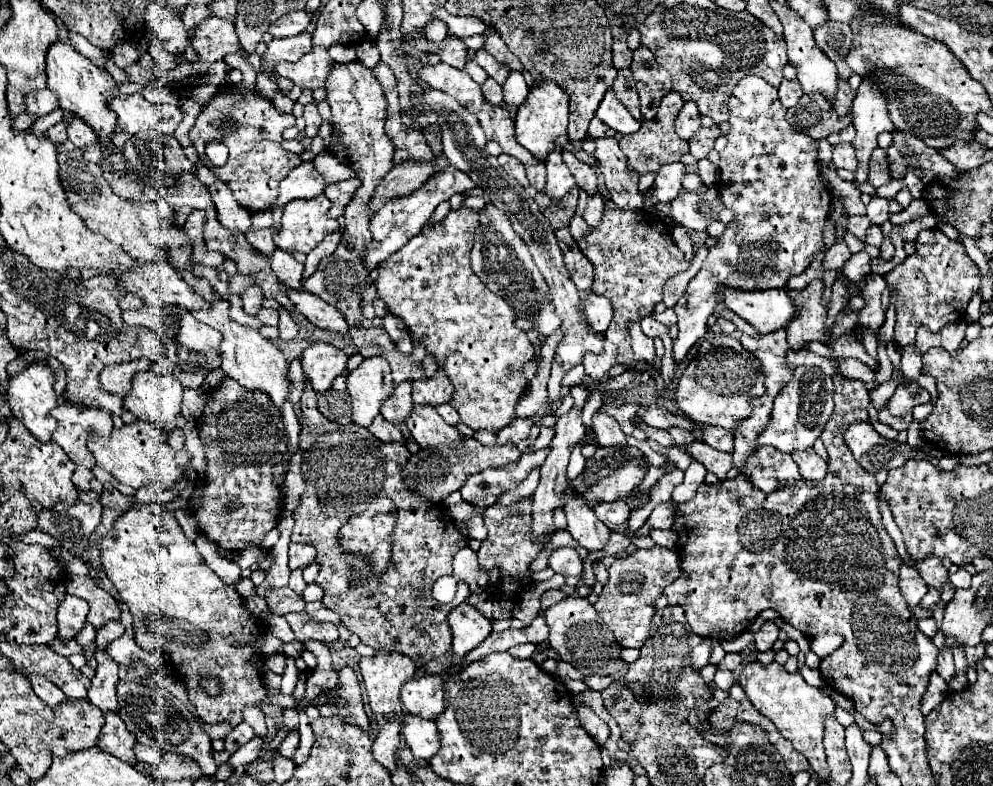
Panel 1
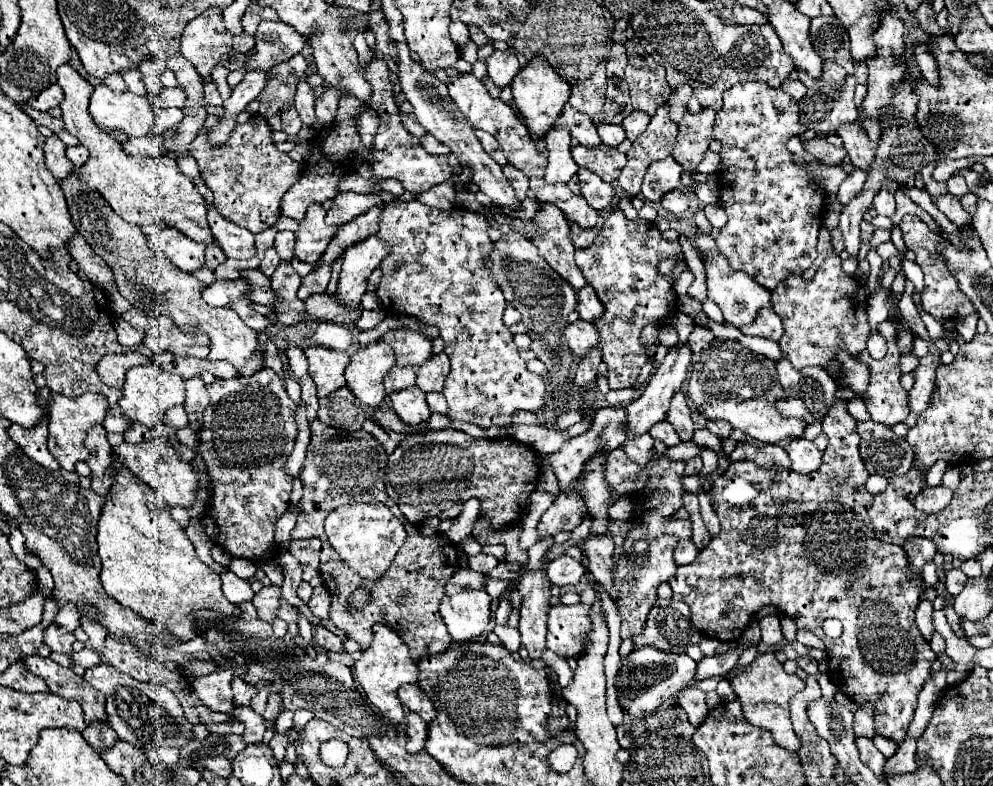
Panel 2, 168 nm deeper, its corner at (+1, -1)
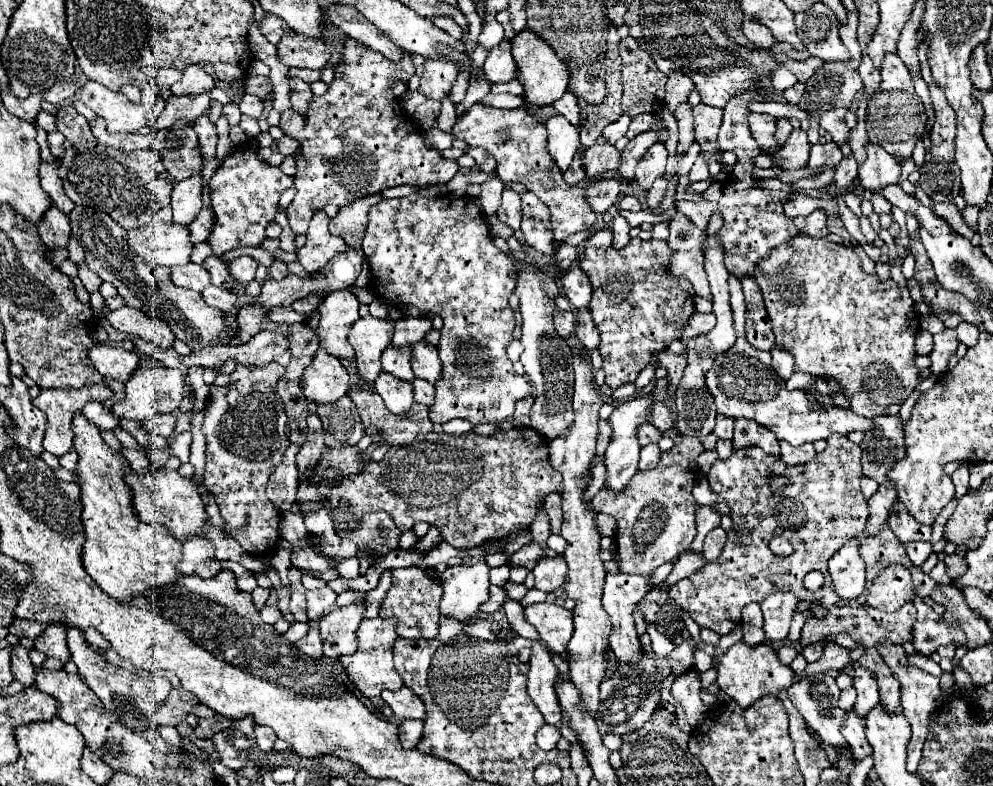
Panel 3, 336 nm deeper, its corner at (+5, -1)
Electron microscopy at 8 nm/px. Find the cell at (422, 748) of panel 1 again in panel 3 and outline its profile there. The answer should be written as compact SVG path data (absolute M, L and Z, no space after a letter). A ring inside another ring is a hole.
M403 720L399 726L399 738L401 738L401 746L411 750L417 746L417 742L423 736L423 722L421 720Z

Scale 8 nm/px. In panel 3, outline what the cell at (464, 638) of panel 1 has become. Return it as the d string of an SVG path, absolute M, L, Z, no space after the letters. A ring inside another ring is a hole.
M465 558L463 564L451 566L441 576L443 598L441 616L461 620L477 620L479 606L489 600L489 566L483 558Z

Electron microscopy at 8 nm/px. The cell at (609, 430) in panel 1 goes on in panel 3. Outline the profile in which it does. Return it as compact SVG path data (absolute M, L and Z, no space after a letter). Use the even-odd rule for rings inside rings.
M649 444L645 448L641 448L641 458L639 458L639 470L651 470L657 466L659 462L659 446L657 444Z

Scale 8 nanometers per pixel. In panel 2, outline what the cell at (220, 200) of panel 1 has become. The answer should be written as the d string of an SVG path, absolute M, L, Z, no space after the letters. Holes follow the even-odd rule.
M209 208L207 222L213 238L225 250L227 258L245 260L255 256L255 244L251 232L245 232L245 228L237 228L235 224L229 224L229 220L223 220L215 208Z

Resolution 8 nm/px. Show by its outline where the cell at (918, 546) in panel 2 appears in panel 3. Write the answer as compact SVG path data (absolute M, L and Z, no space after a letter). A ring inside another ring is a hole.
M899 504L895 512L889 516L889 528L893 528L901 546L907 546L917 540L931 540L931 526L925 526L917 522L913 516L909 516L903 504Z

